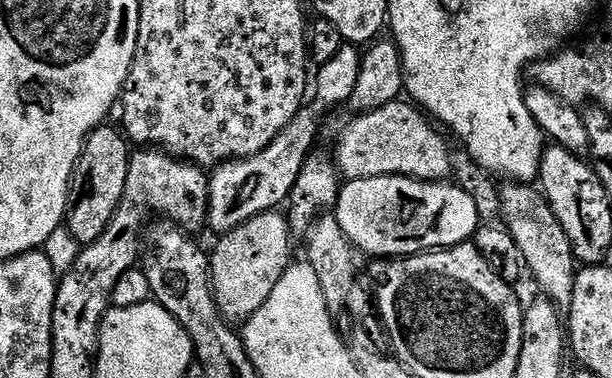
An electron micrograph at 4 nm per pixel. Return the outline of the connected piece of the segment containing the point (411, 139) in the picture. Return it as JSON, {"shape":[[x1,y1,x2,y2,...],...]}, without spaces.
{"shape":[[391,101,381,109,363,112,358,121,350,122,348,129,341,131,334,163,345,180,382,171,389,176,412,177,435,183,449,178,447,175,452,163,445,141,432,129,432,123,421,108,405,101]]}

